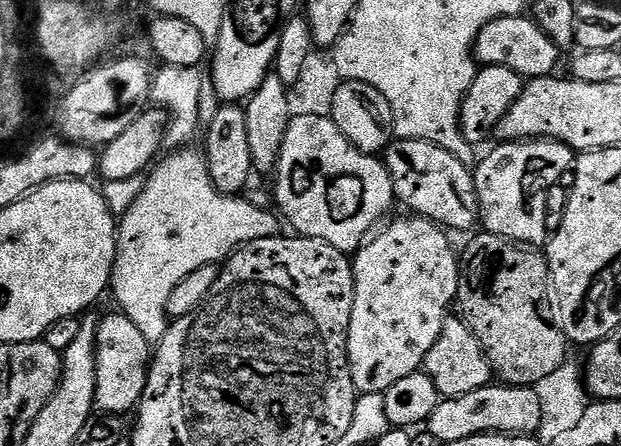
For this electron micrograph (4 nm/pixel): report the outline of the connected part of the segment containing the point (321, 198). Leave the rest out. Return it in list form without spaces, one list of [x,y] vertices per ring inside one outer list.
[[[293,116],[286,130],[286,138],[282,142],[274,179],[277,204],[275,207],[279,215],[287,223],[289,220],[299,235],[326,242],[345,254],[355,253],[365,243],[369,233],[377,227],[375,224],[391,210],[392,204],[394,205],[392,179],[384,168],[383,159],[355,148],[342,134],[342,130],[338,130],[336,123],[327,116]]]

